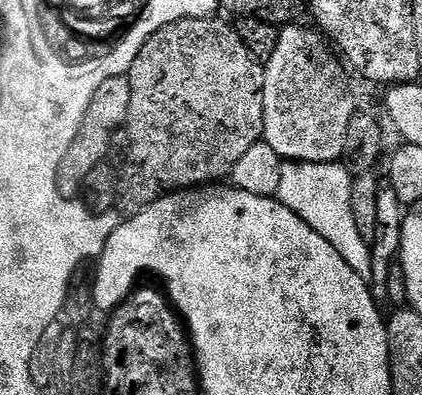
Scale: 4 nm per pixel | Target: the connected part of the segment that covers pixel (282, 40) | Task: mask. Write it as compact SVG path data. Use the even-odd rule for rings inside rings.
M285 26L279 32L276 51L268 58L272 92L264 115L264 141L286 163L341 162L346 148L351 148L353 121L360 113L350 86L352 73L321 32L304 26Z

